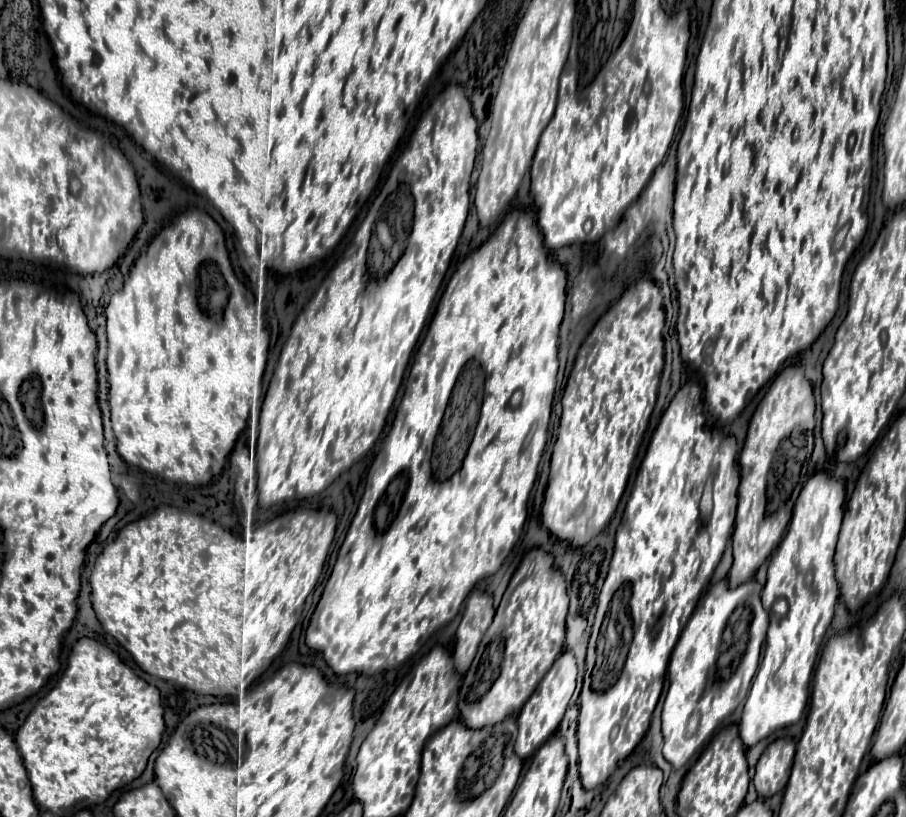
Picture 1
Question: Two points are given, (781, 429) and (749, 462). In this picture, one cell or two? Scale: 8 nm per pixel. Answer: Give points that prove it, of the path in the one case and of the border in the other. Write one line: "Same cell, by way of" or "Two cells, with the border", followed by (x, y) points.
Same cell, by way of (757, 457)

